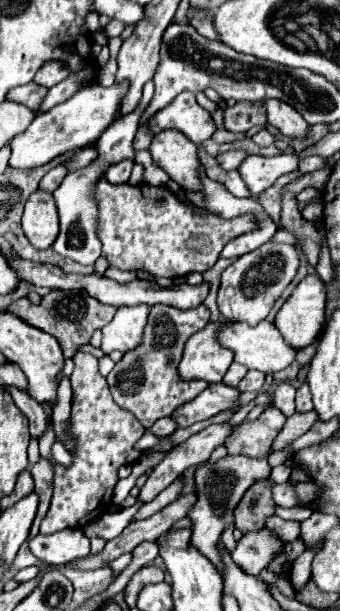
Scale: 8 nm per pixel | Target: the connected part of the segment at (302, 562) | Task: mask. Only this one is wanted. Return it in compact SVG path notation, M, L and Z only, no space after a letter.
M315 545L312 549L304 551L293 561L290 579L295 590L303 588L309 580L312 559L318 549L320 549L320 545Z

